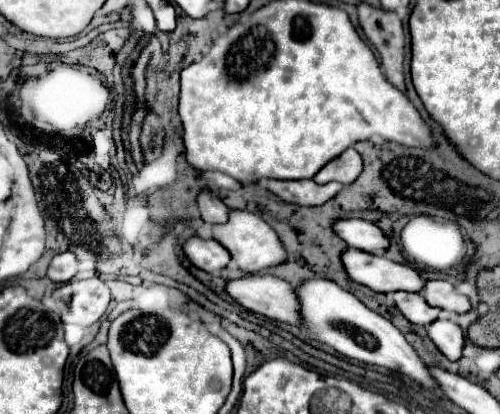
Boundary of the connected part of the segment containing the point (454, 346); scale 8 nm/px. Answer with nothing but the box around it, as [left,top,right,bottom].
[427,318,465,360]

